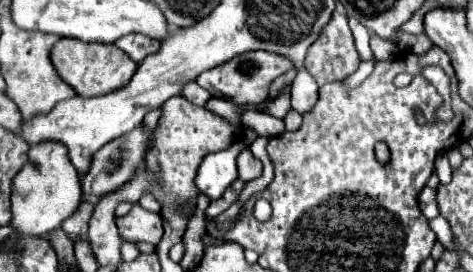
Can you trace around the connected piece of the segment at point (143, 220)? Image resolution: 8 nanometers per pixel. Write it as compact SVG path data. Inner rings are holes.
M138 202L132 204L130 212L122 218L116 218L116 226L122 238L126 240L144 240L158 242L156 238L162 234L162 216L150 210L144 210ZM152 234L156 234L152 238Z

